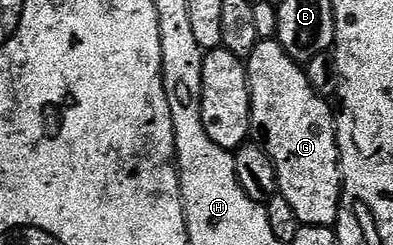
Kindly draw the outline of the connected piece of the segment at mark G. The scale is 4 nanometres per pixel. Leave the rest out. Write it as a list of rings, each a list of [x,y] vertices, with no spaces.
[[[275,39],[257,40],[252,48],[252,53],[246,58],[246,68],[248,71],[248,94],[250,95],[250,103],[252,104],[251,128],[260,132],[259,140],[266,146],[268,158],[271,159],[272,165],[276,169],[276,183],[278,186],[279,196],[286,199],[286,203],[290,203],[290,207],[294,211],[297,222],[301,226],[305,225],[327,225],[335,226],[336,217],[340,214],[340,190],[342,188],[342,170],[340,167],[340,151],[336,147],[336,122],[334,120],[334,109],[327,105],[318,94],[312,90],[312,85],[308,82],[308,77],[303,73],[301,66],[293,61],[291,57],[286,55],[284,48],[280,46],[279,41]]]

